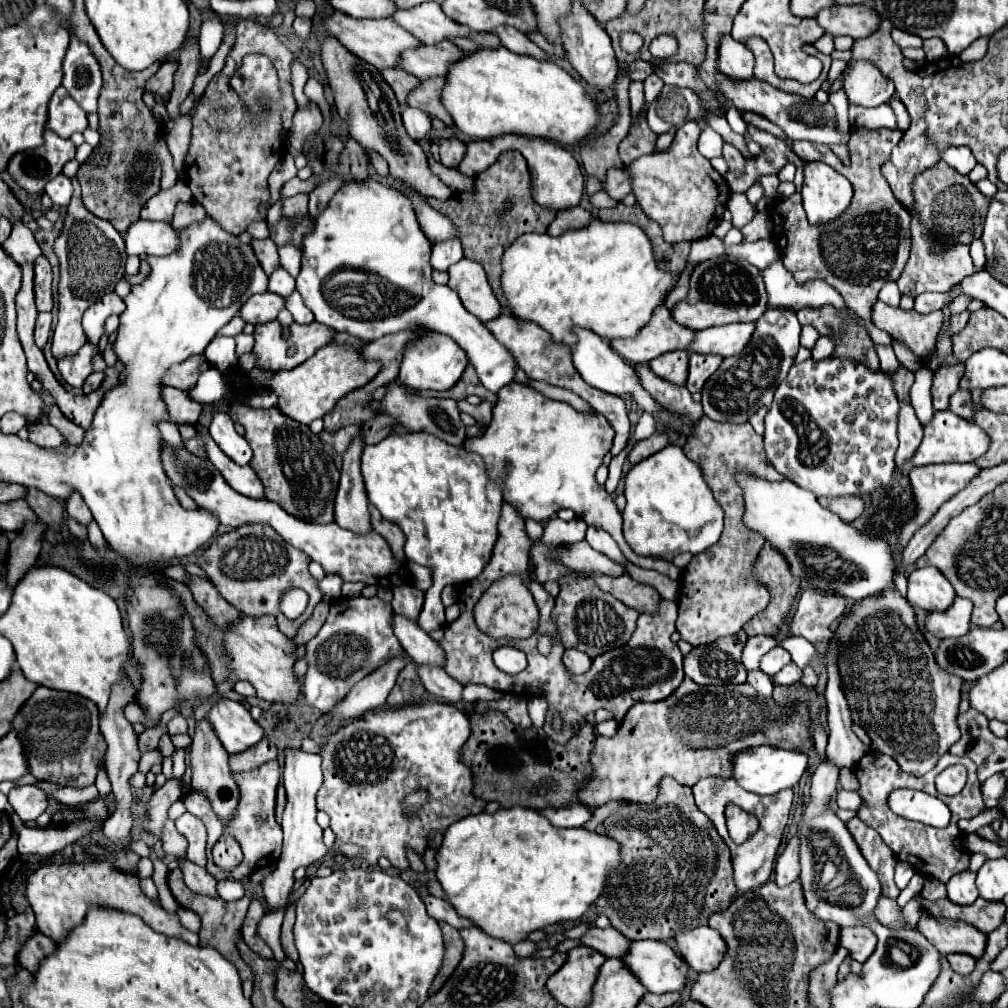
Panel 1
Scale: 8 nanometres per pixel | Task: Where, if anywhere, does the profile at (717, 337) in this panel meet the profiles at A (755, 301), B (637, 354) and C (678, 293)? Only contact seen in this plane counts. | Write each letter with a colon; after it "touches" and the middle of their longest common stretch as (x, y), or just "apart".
A: touches (725, 324)
B: touches (690, 341)
C: apart

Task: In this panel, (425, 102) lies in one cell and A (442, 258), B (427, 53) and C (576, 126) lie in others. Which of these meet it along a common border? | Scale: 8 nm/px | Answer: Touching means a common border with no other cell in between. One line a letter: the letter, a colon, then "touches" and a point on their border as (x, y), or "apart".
A: apart
B: touches (431, 77)
C: touches (442, 103)

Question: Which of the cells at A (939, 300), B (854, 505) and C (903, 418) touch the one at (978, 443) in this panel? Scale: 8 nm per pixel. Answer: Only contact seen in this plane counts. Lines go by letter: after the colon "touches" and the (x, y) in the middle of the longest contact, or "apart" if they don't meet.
A: apart
B: apart
C: touches (920, 443)

